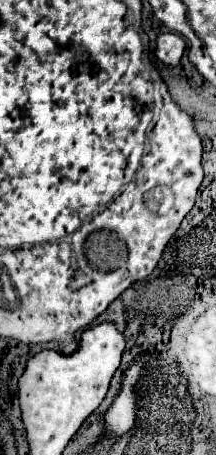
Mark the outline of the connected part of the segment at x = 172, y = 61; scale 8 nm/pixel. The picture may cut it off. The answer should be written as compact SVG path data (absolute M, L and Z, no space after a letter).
M161 33L159 39L157 39L157 59L169 67L179 67L181 63L181 57L185 53L187 45L185 45L185 39L177 33Z

